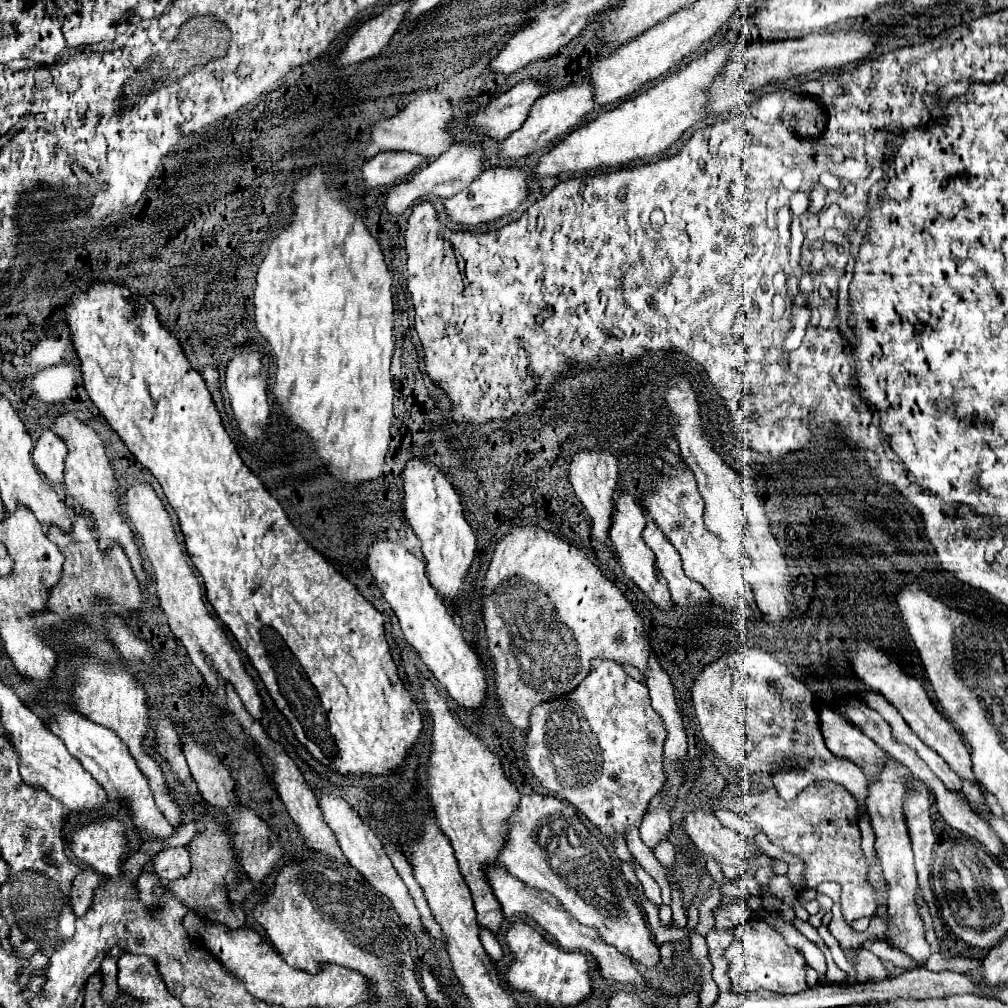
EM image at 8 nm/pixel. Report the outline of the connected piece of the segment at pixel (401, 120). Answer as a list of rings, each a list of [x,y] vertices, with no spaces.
[[[434,91],[420,93],[396,117],[378,121],[372,127],[370,143],[364,151],[364,159],[370,159],[380,151],[410,151],[410,153],[420,153],[428,159],[436,159],[440,153],[444,153],[452,145],[452,135],[446,131],[452,113],[454,113],[454,105],[450,101],[444,101],[440,93],[434,93]]]

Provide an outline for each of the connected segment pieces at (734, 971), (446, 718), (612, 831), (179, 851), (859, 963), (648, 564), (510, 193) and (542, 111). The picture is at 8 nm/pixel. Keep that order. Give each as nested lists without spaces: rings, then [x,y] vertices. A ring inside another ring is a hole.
[[[750,919],[744,925],[738,925],[732,945],[724,951],[724,959],[728,961],[727,975],[734,993],[766,989],[778,995],[794,995],[808,989],[806,959],[794,947],[790,947],[774,927],[764,921]]]
[[[424,677],[422,689],[434,721],[432,731],[434,747],[430,755],[428,789],[436,821],[438,827],[448,835],[450,845],[454,847],[460,873],[474,899],[480,927],[498,933],[504,921],[504,913],[492,893],[492,887],[488,885],[486,869],[490,865],[498,865],[498,855],[508,841],[508,819],[518,809],[518,791],[512,785],[512,781],[504,775],[498,755],[490,753],[476,735],[468,733],[460,723],[456,723],[454,715],[446,705],[446,699]]]
[[[592,661],[592,671],[590,675],[570,693],[566,695],[564,699],[556,699],[556,701],[548,701],[548,703],[542,703],[538,705],[532,715],[530,715],[530,733],[528,733],[528,739],[526,739],[526,759],[528,759],[528,765],[532,769],[532,773],[536,775],[536,779],[552,793],[552,795],[558,795],[562,799],[566,799],[568,803],[572,803],[582,815],[586,815],[586,819],[596,827],[600,829],[606,837],[624,837],[624,833],[630,829],[630,827],[640,827],[644,815],[646,815],[646,809],[652,801],[652,797],[656,797],[656,793],[662,789],[664,781],[666,781],[666,775],[662,771],[662,747],[664,747],[664,739],[666,739],[666,729],[664,729],[664,723],[660,719],[660,715],[652,709],[650,705],[650,695],[648,695],[648,687],[636,679],[632,679],[630,675],[626,675],[622,671],[622,667],[614,661]]]
[[[168,847],[152,857],[152,867],[160,879],[174,881],[190,871],[190,855],[186,847]]]
[[[868,949],[852,951],[850,957],[854,959],[854,981],[856,983],[868,983],[868,981],[882,981],[888,977],[882,961],[870,953]]]
[[[620,493],[616,497],[616,513],[612,517],[612,529],[610,529],[610,539],[618,551],[618,561],[624,569],[624,575],[630,577],[642,591],[644,595],[660,609],[660,611],[672,611],[674,609],[674,601],[670,599],[668,587],[664,583],[664,577],[660,575],[660,571],[656,569],[656,561],[654,561],[654,553],[652,549],[642,541],[642,531],[646,527],[646,517],[644,511],[640,509],[640,505],[636,505],[636,501],[630,495]]]
[[[518,167],[486,169],[464,191],[460,191],[450,199],[444,199],[444,211],[452,223],[480,225],[480,223],[494,221],[502,215],[508,215],[510,211],[520,207],[520,203],[526,199],[526,193],[528,193],[528,175]]]
[[[574,83],[568,89],[560,89],[560,91],[550,91],[546,95],[542,95],[532,109],[528,111],[528,117],[524,121],[524,125],[514,131],[508,139],[504,139],[498,147],[500,157],[504,159],[520,159],[532,151],[540,151],[544,149],[548,143],[552,143],[556,137],[562,137],[566,133],[570,133],[584,115],[594,111],[594,101],[592,101],[592,87],[588,83]]]

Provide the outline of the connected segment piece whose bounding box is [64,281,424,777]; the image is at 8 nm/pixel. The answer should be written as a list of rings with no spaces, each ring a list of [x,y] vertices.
[[[106,281],[106,283],[94,283],[88,289],[88,293],[76,293],[72,297],[72,303],[64,309],[64,313],[66,313],[68,327],[72,331],[74,349],[78,353],[78,357],[80,357],[80,363],[82,363],[84,387],[86,387],[90,399],[96,403],[96,407],[106,417],[110,427],[120,435],[120,439],[130,449],[130,453],[158,479],[168,503],[172,505],[174,513],[180,519],[180,529],[182,529],[182,533],[186,537],[186,547],[188,547],[188,553],[190,553],[190,559],[196,565],[196,569],[200,571],[200,575],[204,577],[208,603],[212,605],[212,609],[220,617],[220,621],[232,631],[238,645],[246,651],[250,663],[260,673],[260,677],[262,677],[270,697],[274,699],[278,711],[288,719],[288,723],[290,723],[290,727],[294,731],[294,737],[308,749],[308,753],[318,763],[328,767],[328,771],[340,773],[342,777],[346,777],[348,773],[354,773],[354,775],[360,775],[360,777],[388,777],[392,773],[398,773],[404,767],[404,761],[410,755],[412,747],[418,743],[418,737],[422,733],[424,723],[422,723],[422,713],[420,713],[418,705],[412,701],[412,697],[406,691],[402,679],[398,677],[398,669],[394,665],[388,639],[384,635],[382,615],[376,611],[376,607],[372,603],[368,603],[356,591],[356,587],[348,579],[344,579],[332,565],[326,563],[326,559],[318,551],[314,551],[300,537],[300,533],[292,527],[286,513],[282,511],[280,503],[266,491],[262,481],[256,475],[252,475],[252,471],[244,465],[244,461],[240,459],[240,455],[238,455],[238,451],[234,447],[234,441],[224,431],[222,419],[220,419],[220,415],[218,415],[218,411],[214,407],[214,401],[210,397],[210,391],[206,389],[204,379],[200,377],[200,373],[196,373],[190,367],[188,359],[182,353],[182,347],[180,347],[178,339],[170,331],[166,331],[164,325],[160,325],[158,315],[156,315],[156,307],[152,303],[148,303],[144,297],[140,297],[140,303],[138,303],[130,295],[128,289],[124,289],[124,287],[120,287],[120,285],[112,283],[112,281]]]

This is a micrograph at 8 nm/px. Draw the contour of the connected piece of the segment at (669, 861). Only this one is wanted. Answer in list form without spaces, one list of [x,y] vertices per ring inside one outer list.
[[[660,843],[660,845],[656,847],[656,857],[658,857],[658,861],[668,869],[668,873],[674,875],[674,867],[676,867],[676,861],[674,861],[674,857],[676,857],[676,847],[674,847],[672,843]]]

